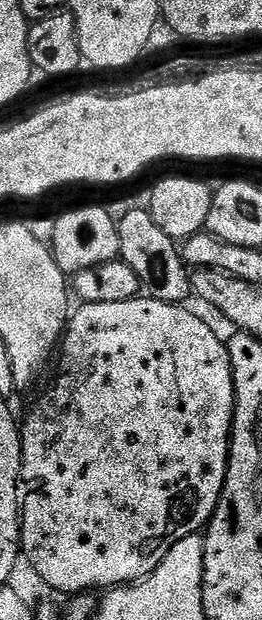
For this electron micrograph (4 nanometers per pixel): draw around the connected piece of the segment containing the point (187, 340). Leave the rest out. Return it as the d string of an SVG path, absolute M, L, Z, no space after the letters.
M139 297L137 299L129 299L128 301L115 301L109 303L109 305L82 303L79 308L78 312L75 310L69 316L65 334L61 338L60 353L62 351L62 372L55 377L54 384L35 401L34 408L26 415L26 423L24 419L20 427L22 433L22 477L20 480L22 542L20 544L20 551L21 554L26 555L29 561L32 561L33 568L43 577L45 586L51 592L52 590L59 591L60 594L66 595L65 597L78 596L83 593L94 593L97 592L97 587L109 589L147 579L156 569L156 565L160 565L160 561L164 561L168 549L172 549L172 545L176 545L176 541L184 541L184 537L199 534L205 528L210 518L214 515L214 510L218 508L218 502L226 484L226 466L230 460L230 430L234 424L234 382L232 381L232 365L230 364L230 354L226 348L226 343L200 316L193 315L188 309L189 306L156 301L149 297Z

